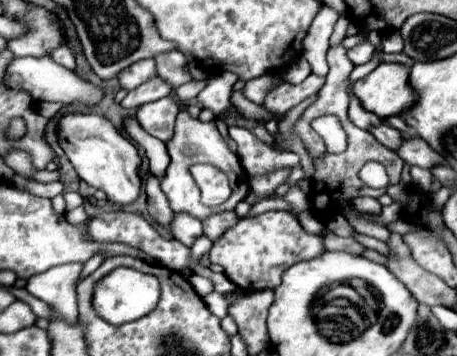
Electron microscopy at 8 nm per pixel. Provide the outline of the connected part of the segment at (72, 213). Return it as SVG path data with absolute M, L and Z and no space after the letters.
M83 205L77 207L74 210L67 211L65 213L67 221L73 225L78 225L88 219L88 215L85 212Z

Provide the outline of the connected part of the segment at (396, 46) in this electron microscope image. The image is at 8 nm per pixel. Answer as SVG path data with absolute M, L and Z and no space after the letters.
M387 32L383 36L383 52L403 52L403 38L399 32Z

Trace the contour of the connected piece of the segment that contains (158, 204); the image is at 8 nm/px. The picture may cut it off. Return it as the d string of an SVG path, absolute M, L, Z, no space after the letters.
M147 174L147 184L145 184L145 192L147 192L147 210L149 214L163 224L165 228L169 228L169 222L173 218L173 210L169 208L167 196L163 194L163 190L159 188L159 178L155 178L153 174Z

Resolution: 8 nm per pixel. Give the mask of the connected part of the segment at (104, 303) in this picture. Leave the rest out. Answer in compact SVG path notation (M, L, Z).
M115 268L97 286L97 292L93 296L93 306L97 308L97 314L101 318L119 326L123 322L133 322L133 320L149 314L151 310L155 310L159 296L161 296L161 288L159 288L159 280L155 276L143 274L135 268Z

